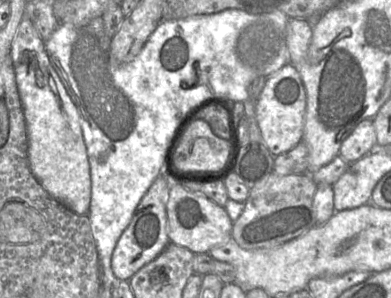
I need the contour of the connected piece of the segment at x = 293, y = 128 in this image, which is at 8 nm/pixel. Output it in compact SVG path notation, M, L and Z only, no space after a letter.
M292 63L267 77L256 104L256 118L263 140L273 156L284 154L303 141L307 93L302 78Z

